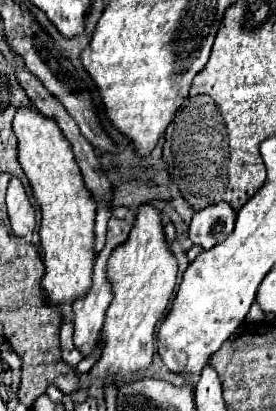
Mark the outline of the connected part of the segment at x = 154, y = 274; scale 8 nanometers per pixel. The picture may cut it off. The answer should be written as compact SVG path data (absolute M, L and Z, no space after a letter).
M144 204L136 214L130 238L110 256L108 278L112 282L114 300L106 310L106 322L102 328L102 358L94 364L86 378L94 379L94 374L97 378L117 378L126 372L146 370L152 364L154 328L174 292L176 274L178 264L166 244L160 212L154 206Z

